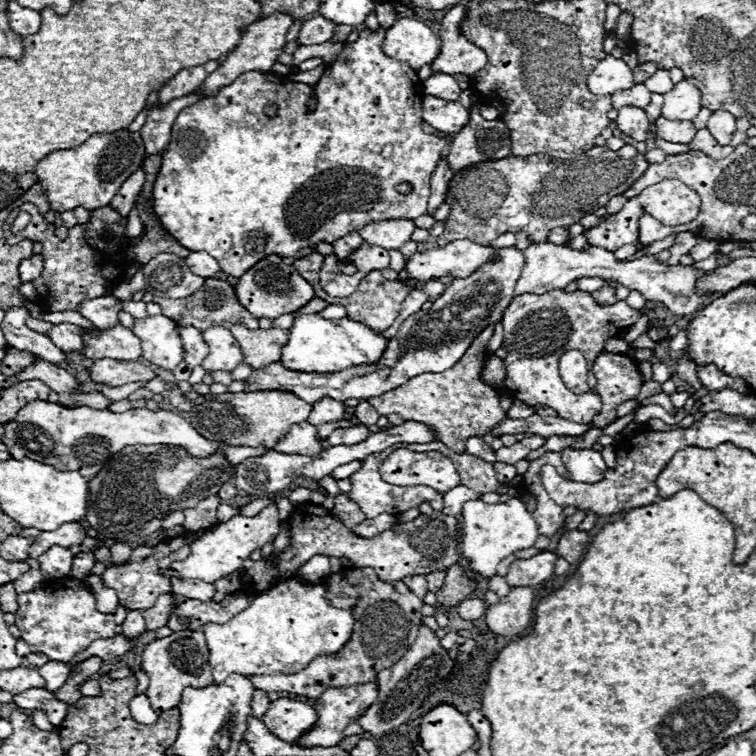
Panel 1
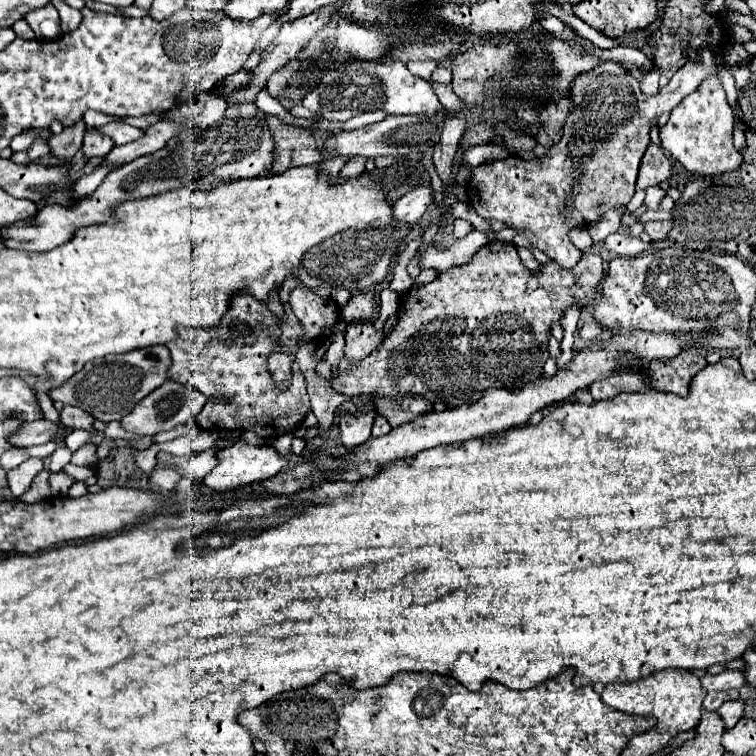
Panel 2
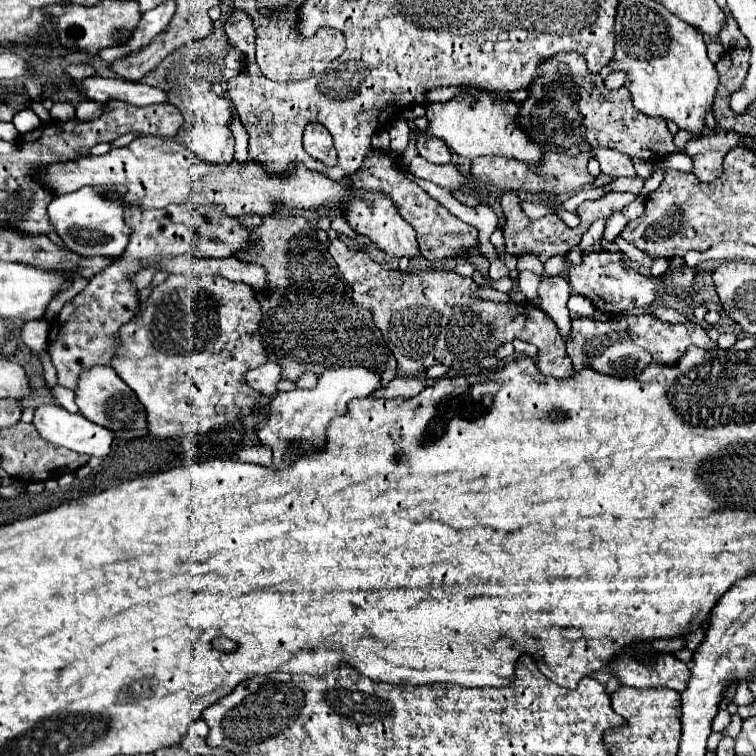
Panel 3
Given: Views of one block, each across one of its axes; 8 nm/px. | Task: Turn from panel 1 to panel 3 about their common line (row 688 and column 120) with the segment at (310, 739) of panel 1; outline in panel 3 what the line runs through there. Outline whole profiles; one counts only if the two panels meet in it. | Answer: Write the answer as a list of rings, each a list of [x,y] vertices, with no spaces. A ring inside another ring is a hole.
[[[168,276],[140,302],[138,314],[118,332],[118,348],[110,366],[136,392],[146,410],[148,432],[152,436],[178,438],[184,434],[206,434],[216,426],[252,412],[260,394],[248,390],[242,382],[244,370],[256,368],[268,360],[258,332],[260,318],[262,310],[252,288],[220,276]]]

